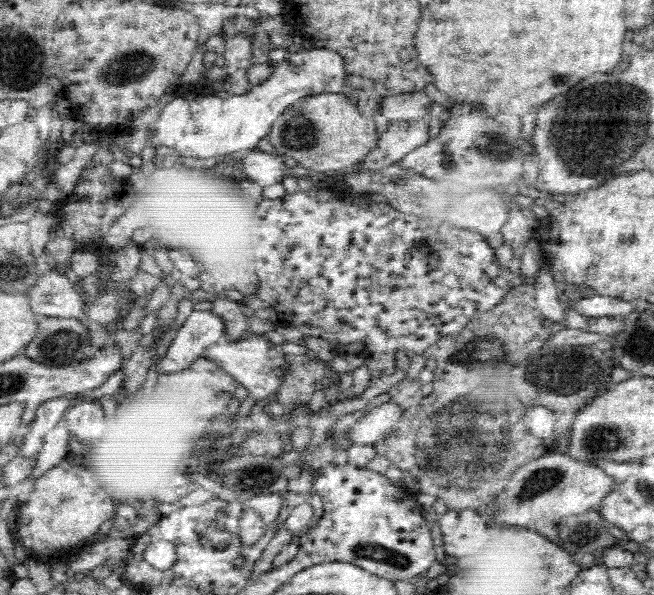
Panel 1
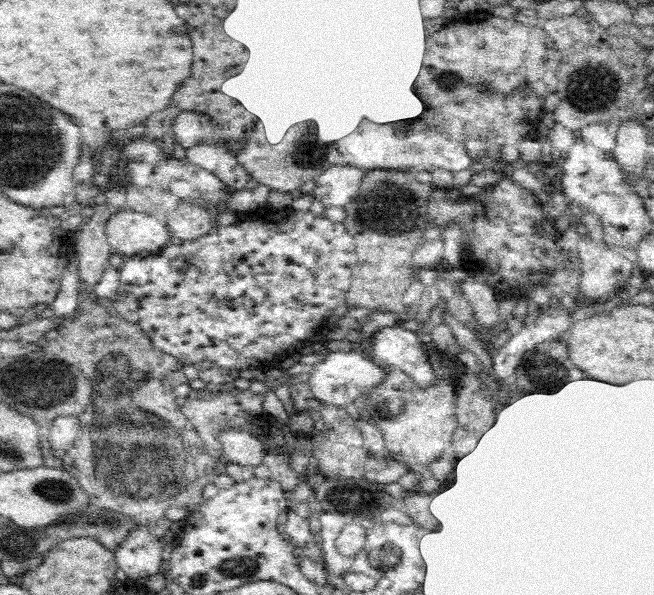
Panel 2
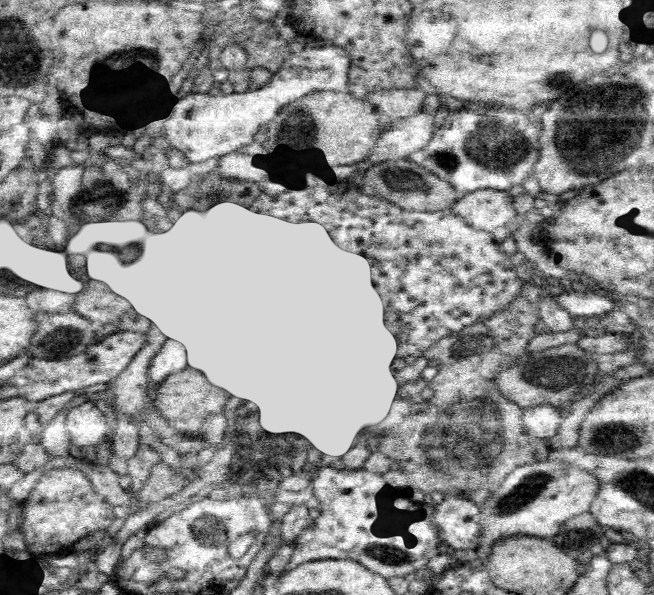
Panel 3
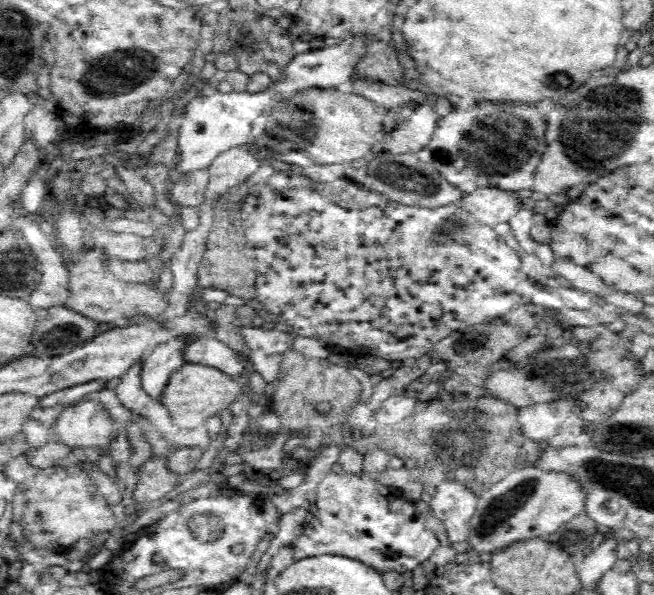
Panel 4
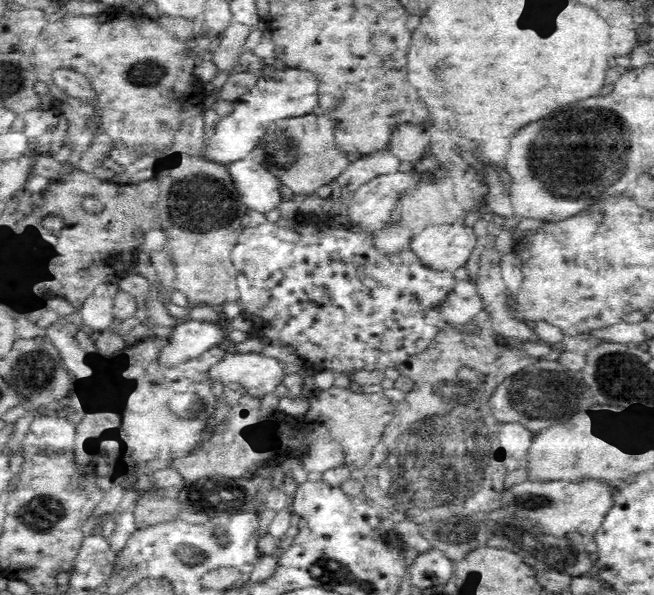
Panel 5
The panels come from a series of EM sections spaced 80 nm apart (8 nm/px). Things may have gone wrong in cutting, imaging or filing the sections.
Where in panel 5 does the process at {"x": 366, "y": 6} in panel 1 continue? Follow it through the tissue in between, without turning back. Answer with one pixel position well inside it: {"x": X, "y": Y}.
{"x": 353, "y": 37}

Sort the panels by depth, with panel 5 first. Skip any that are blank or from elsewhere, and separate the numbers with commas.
5, 2, 1, 3, 4

